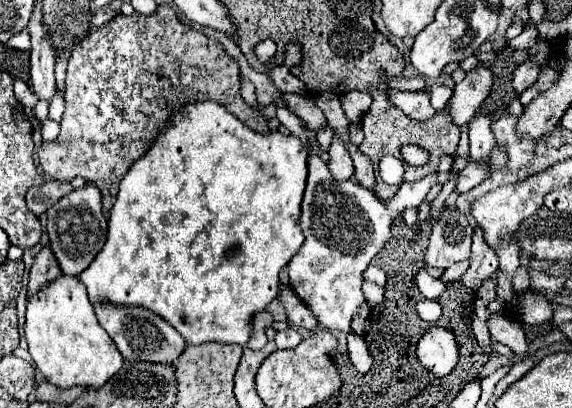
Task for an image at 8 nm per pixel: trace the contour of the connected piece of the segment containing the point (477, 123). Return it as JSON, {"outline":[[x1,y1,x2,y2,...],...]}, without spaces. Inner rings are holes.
{"outline":[[477,113,471,123,469,123,469,141,471,141,471,159,477,163,487,161,495,143,493,143,493,133,489,131,491,119,489,115]]}

